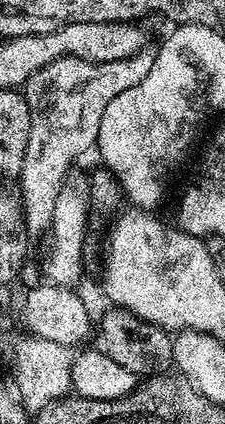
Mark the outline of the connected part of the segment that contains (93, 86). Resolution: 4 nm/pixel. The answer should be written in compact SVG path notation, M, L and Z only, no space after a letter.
M151 44L125 60L102 64L84 58L56 58L55 62L38 70L22 87L21 93L29 104L29 144L25 148L25 164L21 164L17 189L23 199L23 219L28 235L46 235L53 220L57 195L61 193L61 184L73 168L74 162L71 161L82 150L90 146L92 149L98 143L101 116L105 116L109 100L121 96L125 88L141 84L153 69L153 60L157 60L157 49Z

